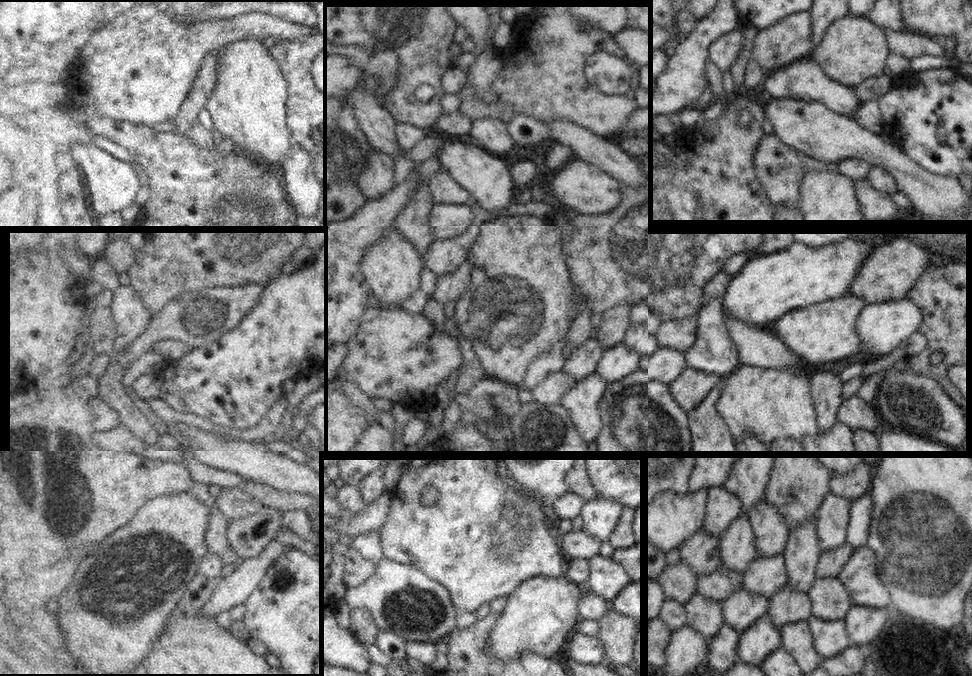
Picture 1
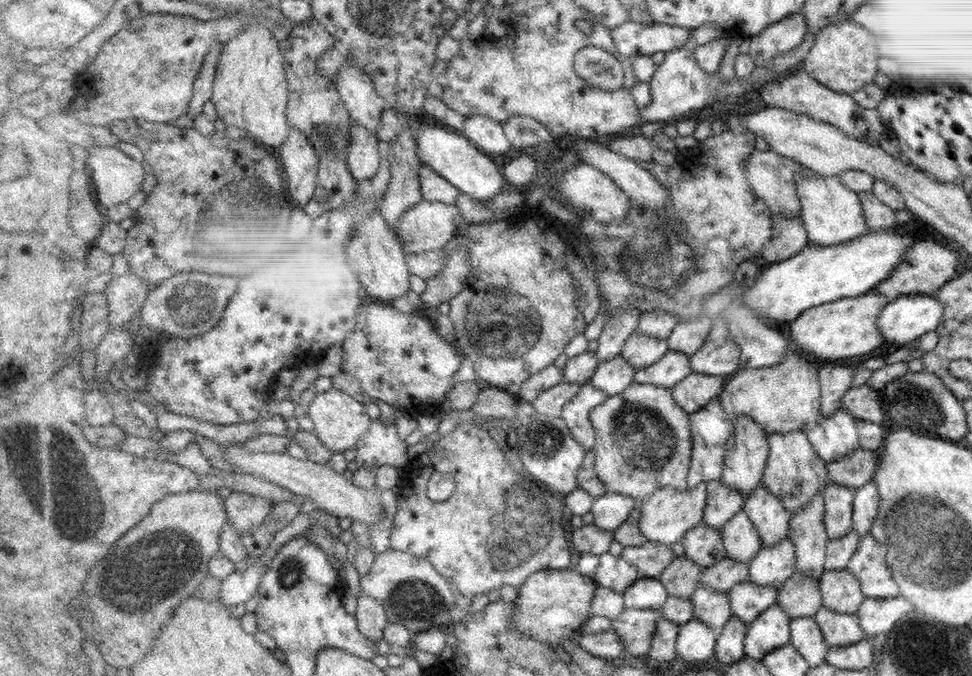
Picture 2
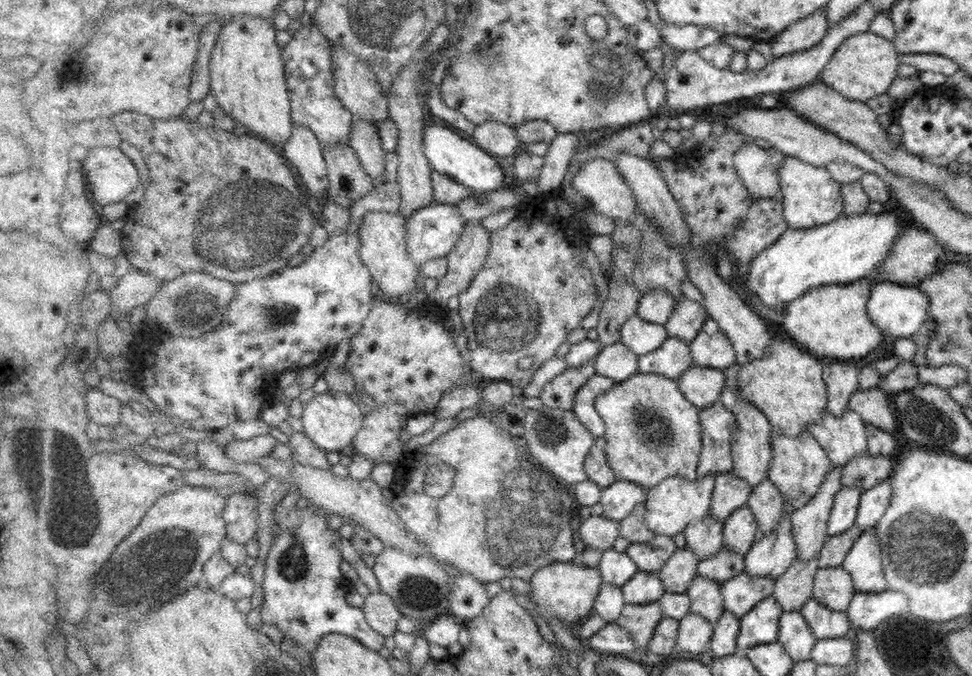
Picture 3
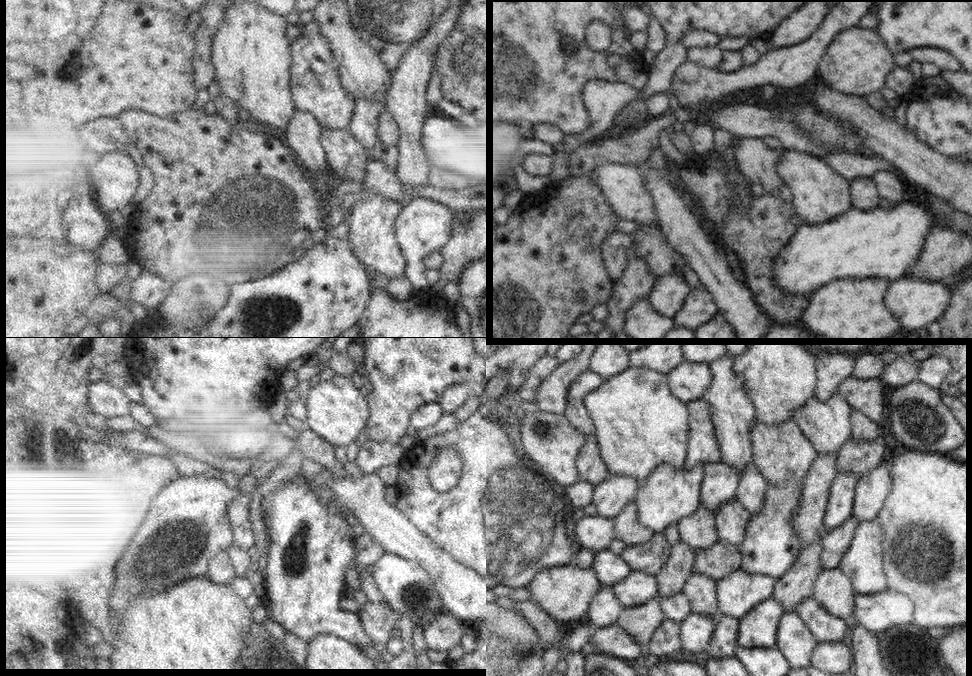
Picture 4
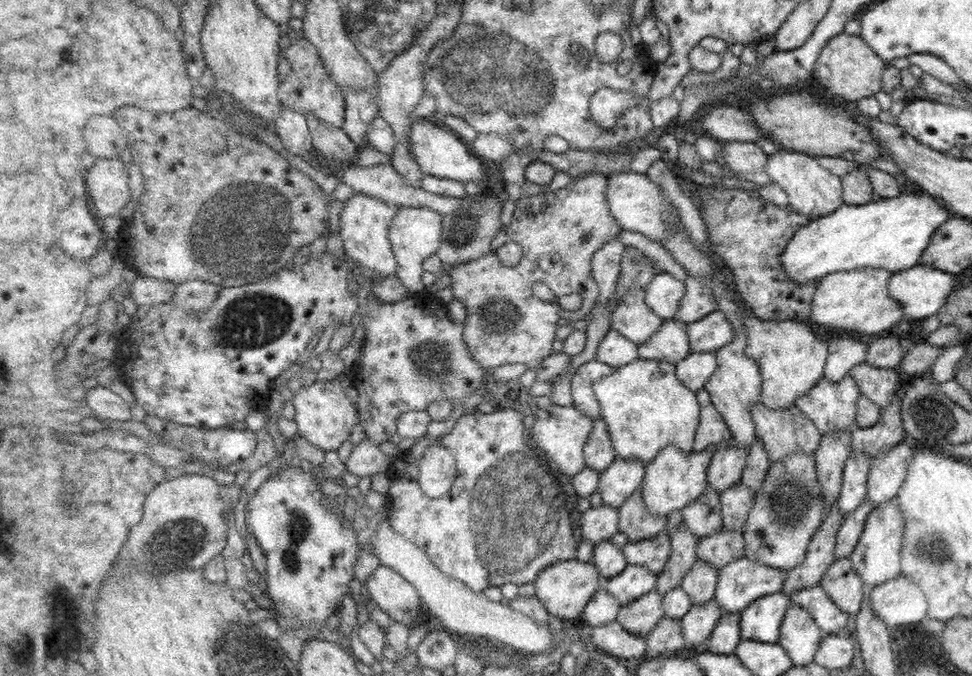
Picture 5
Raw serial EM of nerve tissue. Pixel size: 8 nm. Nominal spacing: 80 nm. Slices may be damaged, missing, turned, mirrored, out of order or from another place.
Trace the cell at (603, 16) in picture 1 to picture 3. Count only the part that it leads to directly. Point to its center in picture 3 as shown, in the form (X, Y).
(633, 10)

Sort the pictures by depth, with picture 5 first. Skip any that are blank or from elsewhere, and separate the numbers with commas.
5, 4, 3, 2, 1

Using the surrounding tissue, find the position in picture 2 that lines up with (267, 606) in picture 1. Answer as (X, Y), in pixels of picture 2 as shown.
(273, 603)

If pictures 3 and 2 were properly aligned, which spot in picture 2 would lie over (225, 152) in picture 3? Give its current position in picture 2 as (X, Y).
(223, 149)

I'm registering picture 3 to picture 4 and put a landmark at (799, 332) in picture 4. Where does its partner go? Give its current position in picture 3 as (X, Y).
(790, 339)

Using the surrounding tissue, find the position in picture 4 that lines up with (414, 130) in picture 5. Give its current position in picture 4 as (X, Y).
(418, 121)

